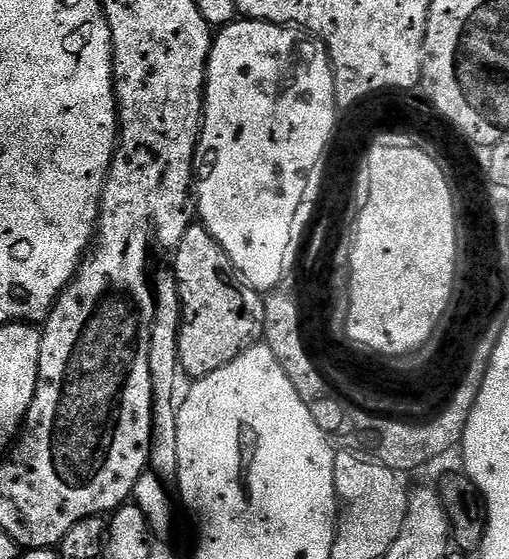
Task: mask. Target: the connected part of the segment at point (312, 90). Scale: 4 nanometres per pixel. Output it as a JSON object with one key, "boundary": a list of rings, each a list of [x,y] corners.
{"boundary":[[[238,18],[228,23],[226,27],[220,28],[214,34],[213,48],[209,54],[209,64],[205,74],[205,120],[201,123],[201,136],[197,142],[197,157],[195,160],[196,170],[205,180],[198,182],[195,187],[195,211],[199,214],[200,222],[205,228],[223,245],[227,257],[231,257],[233,270],[244,282],[256,291],[268,293],[276,291],[282,286],[282,280],[286,278],[290,267],[286,264],[288,260],[289,236],[293,232],[293,219],[295,208],[301,204],[301,197],[307,193],[307,189],[313,187],[317,175],[317,158],[326,157],[323,151],[327,139],[327,129],[333,127],[333,87],[327,85],[327,68],[325,68],[325,55],[319,53],[315,45],[307,45],[293,33],[296,27],[282,25],[280,23],[264,23],[258,19]]]}

